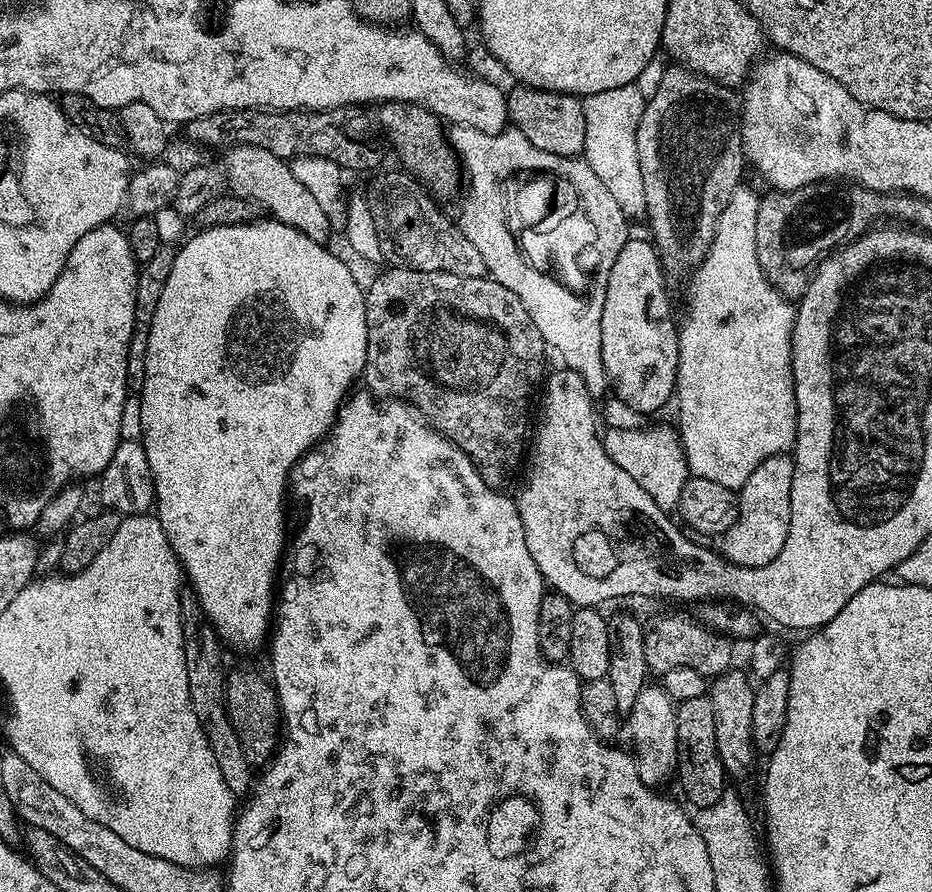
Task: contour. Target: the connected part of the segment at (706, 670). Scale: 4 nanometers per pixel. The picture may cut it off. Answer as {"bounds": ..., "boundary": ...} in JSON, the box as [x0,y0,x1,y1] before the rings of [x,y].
{"bounds":[645,616,733,678],"boundary":[[[664,616],[653,628],[645,631],[646,662],[653,673],[663,674],[678,666],[690,666],[690,670],[698,670],[706,677],[715,678],[725,675],[733,667],[733,641],[725,633],[696,620],[688,616]]]}

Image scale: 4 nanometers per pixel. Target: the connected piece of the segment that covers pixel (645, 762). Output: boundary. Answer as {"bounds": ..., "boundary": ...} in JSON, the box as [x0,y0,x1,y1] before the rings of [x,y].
{"bounds":[626,683,678,786],"boundary":[[[649,683],[641,689],[634,706],[626,714],[626,732],[632,735],[631,747],[638,766],[638,778],[642,778],[642,782],[649,786],[664,786],[660,784],[676,776],[678,722],[676,704],[670,698],[667,688],[656,684]]]}

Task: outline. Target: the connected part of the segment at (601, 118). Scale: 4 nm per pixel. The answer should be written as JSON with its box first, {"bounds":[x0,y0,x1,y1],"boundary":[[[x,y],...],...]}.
{"bounds":[582,83,646,218],"boundary":[[[639,83],[618,86],[615,90],[602,90],[602,94],[583,97],[584,105],[584,150],[582,159],[598,174],[602,186],[606,186],[606,196],[614,198],[626,218],[633,218],[645,211],[646,194],[642,182],[642,166],[638,166],[638,122],[642,122],[646,92]]]}

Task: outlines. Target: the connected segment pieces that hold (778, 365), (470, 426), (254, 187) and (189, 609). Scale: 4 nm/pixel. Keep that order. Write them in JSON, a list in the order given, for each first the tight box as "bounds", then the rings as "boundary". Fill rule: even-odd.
[{"bounds":[674,186,796,490],"boundary":[[[737,186],[733,189],[732,195],[721,207],[720,215],[714,221],[714,235],[703,253],[703,256],[705,255],[704,261],[701,262],[700,269],[693,274],[692,281],[688,284],[688,309],[684,312],[684,324],[682,320],[678,328],[680,353],[678,354],[676,390],[674,393],[674,405],[676,404],[676,412],[680,415],[678,435],[689,473],[698,479],[716,482],[718,486],[726,486],[733,490],[738,490],[746,482],[746,478],[750,478],[750,474],[754,474],[754,470],[763,460],[771,456],[785,455],[796,443],[796,396],[792,392],[792,366],[790,363],[794,312],[791,307],[788,309],[784,305],[787,304],[785,297],[781,296],[780,291],[773,288],[772,283],[765,278],[762,266],[758,262],[754,230],[758,222],[760,196],[744,187]]]},{"bounds":[362,266,546,490],"boundary":[[[392,266],[389,272],[378,277],[372,285],[367,285],[364,293],[366,306],[366,330],[368,331],[368,345],[366,346],[366,362],[362,380],[365,380],[367,391],[377,398],[399,398],[413,404],[428,420],[432,427],[437,428],[447,440],[453,440],[470,459],[475,462],[480,477],[491,488],[497,490],[507,489],[512,475],[519,473],[522,461],[526,456],[526,441],[530,436],[530,420],[528,424],[528,403],[537,395],[542,381],[545,379],[544,352],[546,345],[542,334],[538,334],[538,326],[526,314],[526,306],[518,298],[518,294],[507,283],[500,283],[491,278],[479,276],[478,278],[458,278],[458,274],[442,274],[441,272],[423,272],[414,270],[410,266]]]},{"bounds":[227,144,334,244],"boundary":[[[237,144],[227,149],[228,177],[227,191],[234,196],[241,196],[247,200],[255,200],[261,204],[275,219],[282,221],[286,226],[297,228],[314,242],[324,244],[327,236],[334,231],[334,225],[328,215],[314,202],[310,190],[294,178],[291,167],[285,161],[279,160],[272,152],[264,148],[255,148],[253,144]]]},{"bounds":[180,590,252,796],"boundary":[[[191,590],[181,591],[180,617],[182,618],[183,653],[186,659],[186,676],[190,689],[191,705],[198,722],[203,726],[218,768],[222,771],[227,788],[234,796],[245,795],[252,784],[249,759],[246,757],[235,731],[226,714],[224,695],[226,673],[222,670],[222,641],[202,610],[200,599]]]}]

